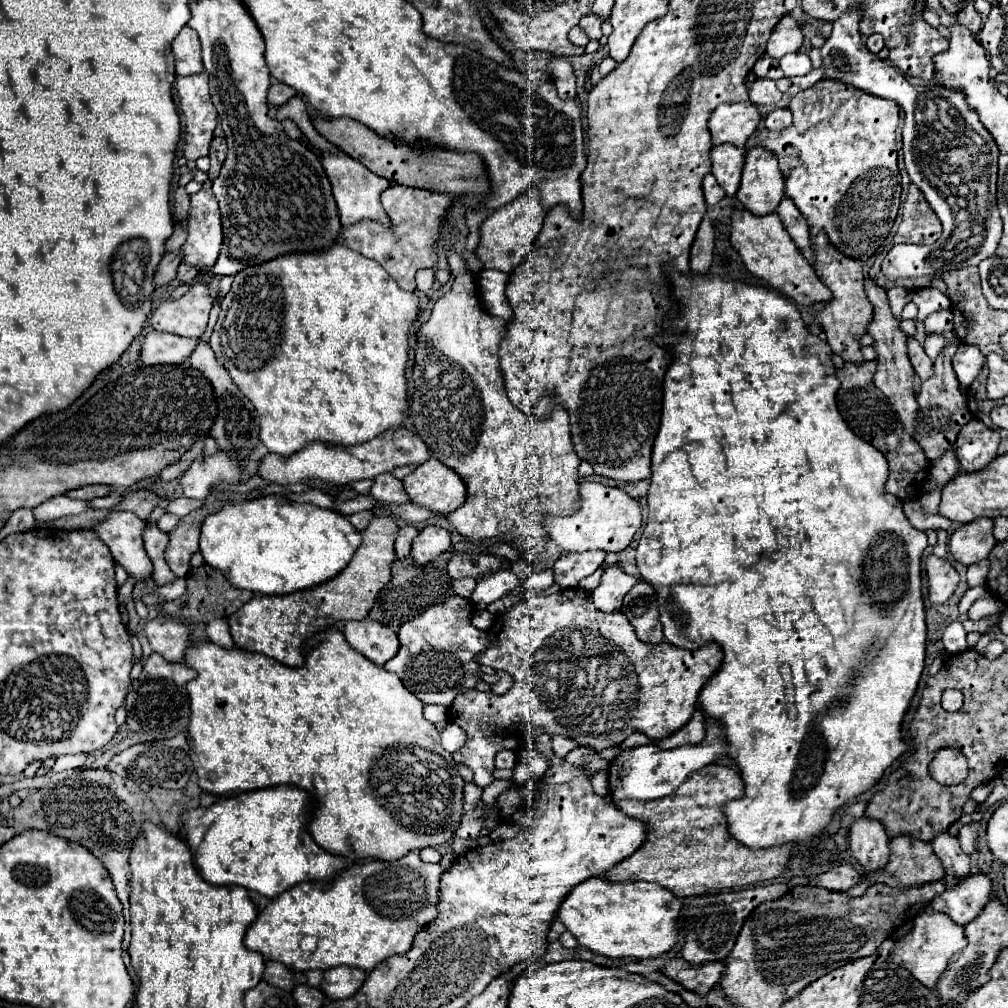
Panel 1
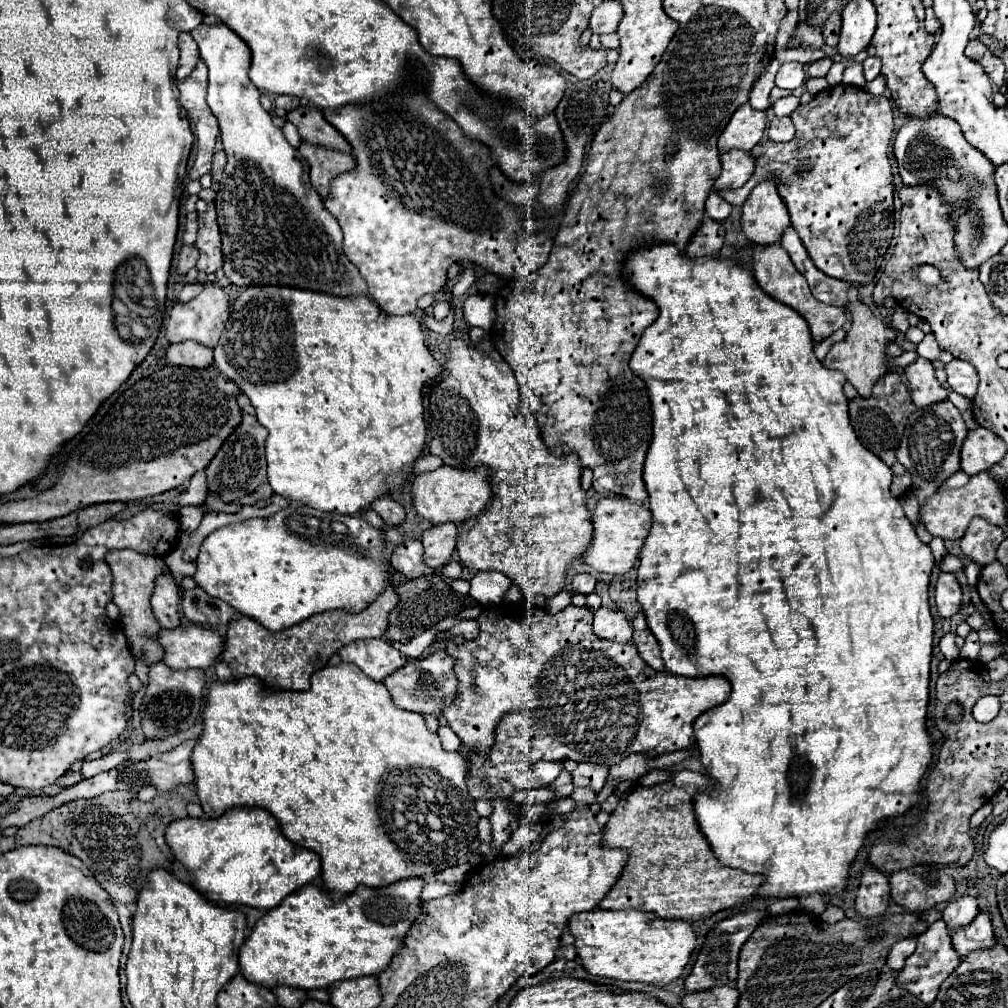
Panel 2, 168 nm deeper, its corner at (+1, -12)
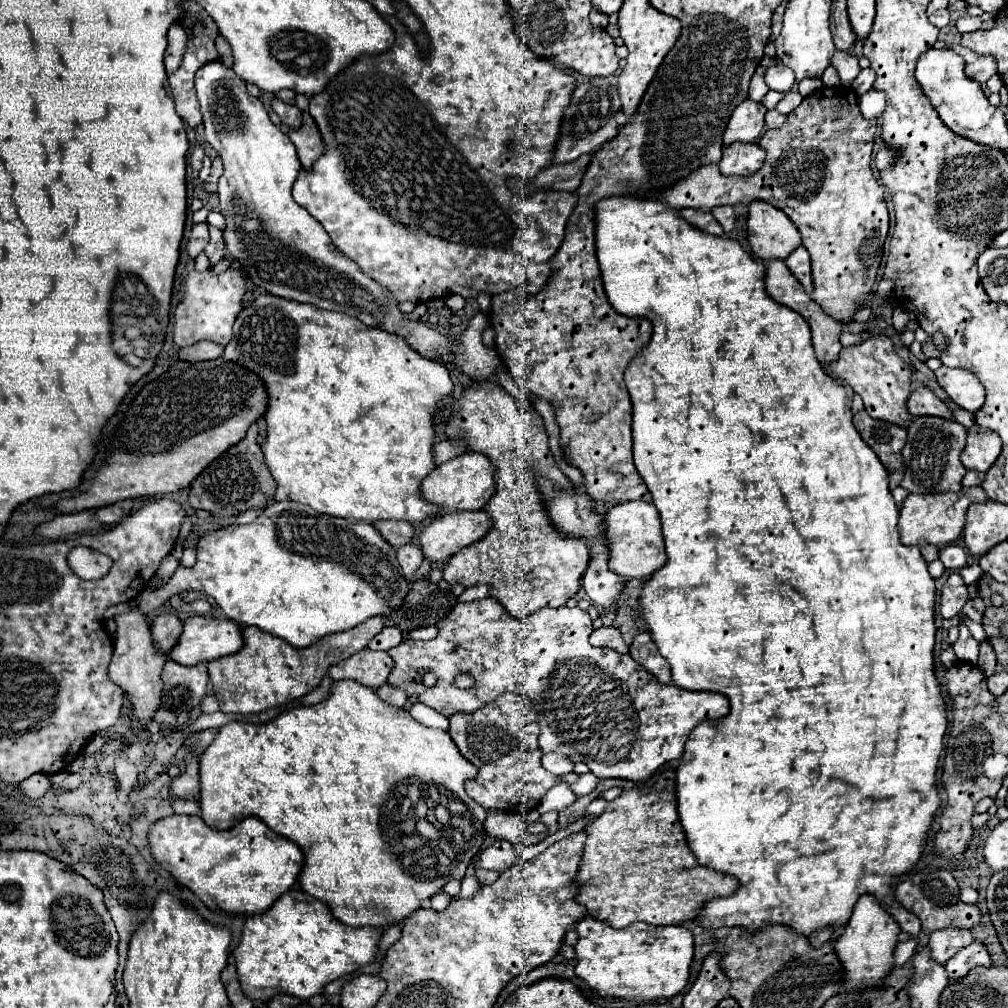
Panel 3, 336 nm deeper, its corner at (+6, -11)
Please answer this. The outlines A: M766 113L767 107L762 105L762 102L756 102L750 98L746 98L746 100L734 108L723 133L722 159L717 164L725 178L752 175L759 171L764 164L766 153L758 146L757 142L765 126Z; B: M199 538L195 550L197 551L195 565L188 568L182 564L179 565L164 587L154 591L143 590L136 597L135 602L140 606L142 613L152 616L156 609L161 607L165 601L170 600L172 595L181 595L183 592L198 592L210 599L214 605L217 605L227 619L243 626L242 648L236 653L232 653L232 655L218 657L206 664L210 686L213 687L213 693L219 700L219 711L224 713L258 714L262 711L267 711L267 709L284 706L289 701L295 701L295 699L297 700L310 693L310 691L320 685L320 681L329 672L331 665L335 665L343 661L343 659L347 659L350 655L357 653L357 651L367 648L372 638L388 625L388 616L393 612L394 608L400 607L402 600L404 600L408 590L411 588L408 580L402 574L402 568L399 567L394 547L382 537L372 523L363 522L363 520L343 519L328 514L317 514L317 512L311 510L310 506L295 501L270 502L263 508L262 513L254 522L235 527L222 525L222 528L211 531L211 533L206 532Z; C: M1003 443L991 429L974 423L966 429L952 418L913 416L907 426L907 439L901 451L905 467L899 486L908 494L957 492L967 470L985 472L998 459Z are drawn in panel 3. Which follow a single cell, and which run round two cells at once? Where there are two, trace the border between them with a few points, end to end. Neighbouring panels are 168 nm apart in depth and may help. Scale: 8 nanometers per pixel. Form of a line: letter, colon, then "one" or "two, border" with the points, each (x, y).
A: two, border (756, 142), (736, 141), (723, 146)
B: two, border (387, 617), (375, 614), (346, 630), (325, 634), (300, 647), (252, 624), (243, 626)
C: two, border (967, 429), (964, 446), (959, 455), (960, 462), (967, 469)

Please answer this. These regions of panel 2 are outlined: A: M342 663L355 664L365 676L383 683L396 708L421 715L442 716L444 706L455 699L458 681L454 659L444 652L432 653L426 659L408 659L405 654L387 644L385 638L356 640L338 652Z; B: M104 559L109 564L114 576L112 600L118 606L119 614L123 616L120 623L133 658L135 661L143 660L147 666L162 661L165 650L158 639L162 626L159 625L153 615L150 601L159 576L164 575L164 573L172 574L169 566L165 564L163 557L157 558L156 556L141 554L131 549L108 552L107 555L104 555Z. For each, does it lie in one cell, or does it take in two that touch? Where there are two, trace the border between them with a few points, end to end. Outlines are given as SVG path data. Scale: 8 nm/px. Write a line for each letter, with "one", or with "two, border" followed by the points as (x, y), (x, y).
A: two, border (408, 659), (402, 666), (392, 671), (382, 682)
B: one

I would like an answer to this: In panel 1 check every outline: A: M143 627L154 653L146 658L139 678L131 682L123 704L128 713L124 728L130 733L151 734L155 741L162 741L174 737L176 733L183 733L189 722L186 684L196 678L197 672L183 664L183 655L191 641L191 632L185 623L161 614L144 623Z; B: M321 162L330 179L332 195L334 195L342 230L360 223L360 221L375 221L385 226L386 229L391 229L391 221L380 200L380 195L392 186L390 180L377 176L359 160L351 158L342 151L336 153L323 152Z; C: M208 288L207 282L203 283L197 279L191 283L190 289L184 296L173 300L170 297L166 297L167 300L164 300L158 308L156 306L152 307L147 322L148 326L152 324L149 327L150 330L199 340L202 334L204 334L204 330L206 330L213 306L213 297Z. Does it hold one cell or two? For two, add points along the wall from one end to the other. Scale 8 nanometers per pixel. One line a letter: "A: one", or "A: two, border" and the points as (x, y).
A: two, border (154, 653), (159, 653), (168, 661), (182, 663)
B: one
C: one

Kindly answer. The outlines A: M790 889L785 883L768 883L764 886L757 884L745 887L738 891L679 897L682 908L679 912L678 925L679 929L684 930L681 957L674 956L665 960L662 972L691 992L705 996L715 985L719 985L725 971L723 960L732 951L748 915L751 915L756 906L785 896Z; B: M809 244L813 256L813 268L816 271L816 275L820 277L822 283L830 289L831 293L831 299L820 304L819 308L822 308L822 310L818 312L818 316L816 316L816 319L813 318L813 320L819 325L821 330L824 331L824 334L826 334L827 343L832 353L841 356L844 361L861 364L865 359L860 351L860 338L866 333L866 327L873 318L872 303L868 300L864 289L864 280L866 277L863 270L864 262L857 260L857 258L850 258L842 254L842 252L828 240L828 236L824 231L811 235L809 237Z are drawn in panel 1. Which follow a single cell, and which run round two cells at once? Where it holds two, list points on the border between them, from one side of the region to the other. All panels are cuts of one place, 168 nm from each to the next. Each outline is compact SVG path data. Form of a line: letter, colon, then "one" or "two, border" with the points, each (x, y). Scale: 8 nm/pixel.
A: two, border (680, 957), (683, 957), (690, 963), (710, 962), (712, 960), (722, 961)
B: one

